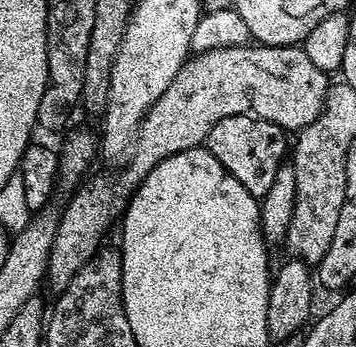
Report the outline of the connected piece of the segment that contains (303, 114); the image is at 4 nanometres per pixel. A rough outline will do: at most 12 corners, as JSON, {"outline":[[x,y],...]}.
{"outline":[[300,44],[193,53],[121,167],[63,205],[45,271],[62,293],[163,159],[248,113],[286,131],[330,74]]}

